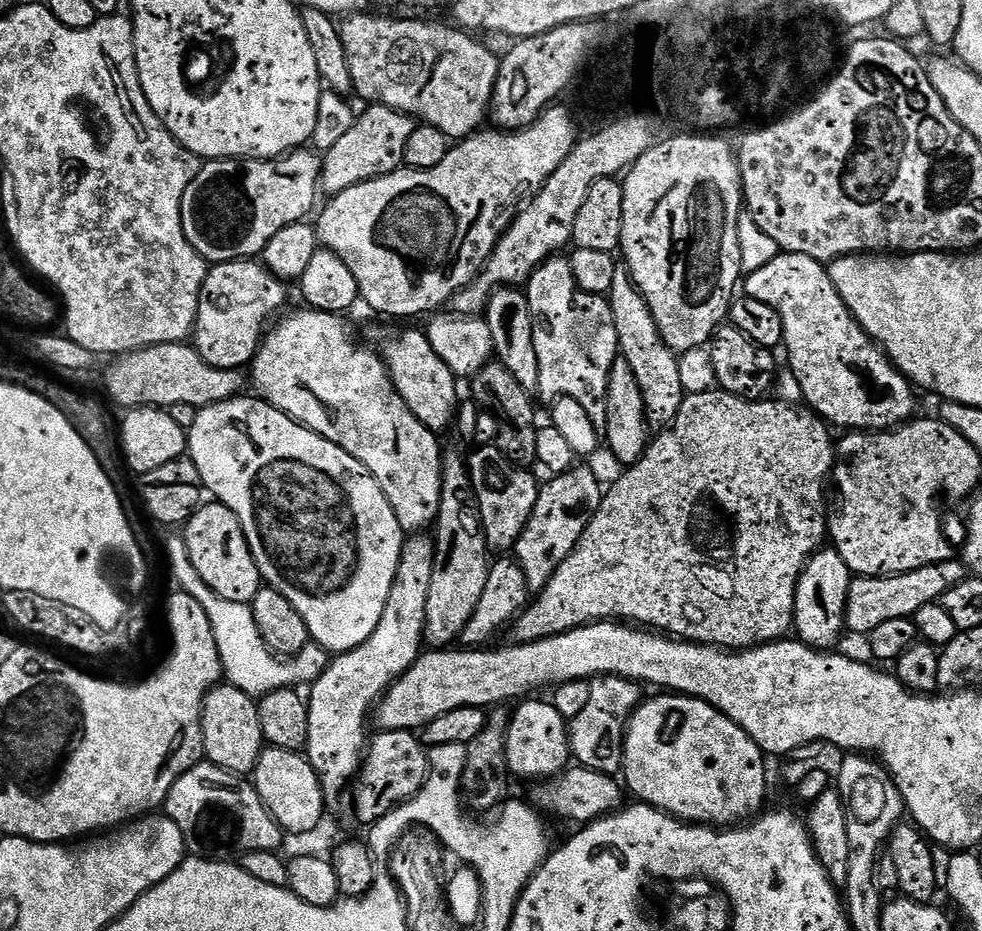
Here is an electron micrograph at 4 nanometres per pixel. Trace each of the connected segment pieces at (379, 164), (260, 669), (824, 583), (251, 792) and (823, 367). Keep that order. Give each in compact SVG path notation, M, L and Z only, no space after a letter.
M373 104L365 109L365 112L359 113L356 124L350 126L348 133L340 141L327 145L325 152L328 153L323 153L320 166L320 186L325 193L328 191L329 197L350 190L350 186L358 186L367 180L390 174L404 164L406 142L410 142L410 134L418 127L417 121L404 112L395 112L392 108L387 108L381 104Z
M189 578L185 584L182 584L182 588L193 600L203 606L210 622L214 625L212 632L216 639L218 654L224 667L227 683L233 684L246 695L259 698L279 688L296 688L301 686L300 684L311 685L328 667L330 663L329 653L325 652L315 642L309 643L308 647L303 648L296 656L277 658L264 644L258 626L247 607L236 606L231 608L225 606L205 584L201 584L195 578Z
M831 546L821 548L809 558L796 587L794 632L800 643L821 650L832 650L837 647L840 635L845 635L846 632L844 614L853 579L854 574Z
M195 764L170 790L164 799L163 811L182 830L186 848L202 860L232 862L246 852L277 851L286 833L262 802L251 779L227 772L217 764Z
M780 252L778 256L768 263L766 266L762 266L761 269L754 270L746 276L746 279L742 284L743 295L750 298L758 298L758 302L766 302L766 306L770 306L780 315L782 318L782 326L784 327L784 339L782 341L783 351L788 351L788 364L787 367L794 374L794 378L798 382L800 387L800 394L803 403L807 405L809 409L815 415L819 416L821 420L827 422L829 425L844 428L840 430L859 430L861 432L882 432L890 428L895 428L911 419L913 419L914 413L912 412L916 408L916 396L914 391L914 385L908 377L902 375L896 368L896 365L892 363L892 359L884 353L883 348L868 336L864 332L864 327L861 326L854 318L852 311L846 306L846 302L838 290L834 286L834 282L830 278L827 267L821 261L810 258L806 254L794 254L793 252Z

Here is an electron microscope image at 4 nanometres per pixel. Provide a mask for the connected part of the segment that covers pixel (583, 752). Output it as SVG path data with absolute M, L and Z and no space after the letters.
M597 676L591 681L592 689L586 707L568 724L568 747L573 761L581 768L598 770L607 776L616 776L624 767L624 733L628 720L642 703L641 685L635 680L627 680L621 676Z

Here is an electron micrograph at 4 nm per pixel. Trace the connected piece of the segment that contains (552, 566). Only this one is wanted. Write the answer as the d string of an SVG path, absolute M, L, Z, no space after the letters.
M573 466L560 476L552 476L549 481L549 484L537 496L535 493L534 503L528 513L528 521L522 530L522 534L517 538L514 549L514 559L526 574L528 591L532 594L538 594L542 591L546 582L550 582L554 570L558 570L558 566L562 566L564 559L578 546L586 526L592 521L596 511L600 509L602 499L602 487L600 488L595 474L588 468Z

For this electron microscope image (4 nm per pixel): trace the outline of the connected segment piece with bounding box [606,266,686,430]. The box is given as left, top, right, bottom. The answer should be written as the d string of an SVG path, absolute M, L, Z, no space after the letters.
M617 267L606 299L612 307L614 326L618 330L620 356L630 362L630 370L634 370L634 378L638 378L638 386L642 390L644 419L653 429L663 430L678 414L686 395L678 378L680 362L677 353L669 350L664 339L660 337L660 331L650 314L647 302L644 301L644 295L632 283L627 267Z

